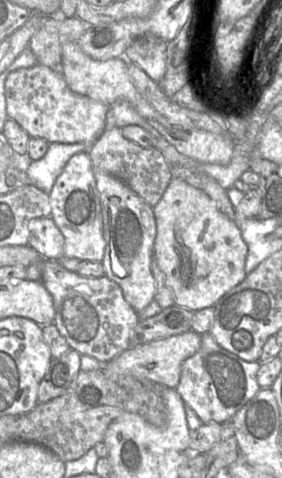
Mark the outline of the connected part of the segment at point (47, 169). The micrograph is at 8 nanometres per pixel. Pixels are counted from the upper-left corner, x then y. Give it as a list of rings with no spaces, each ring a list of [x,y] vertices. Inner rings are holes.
[[[49,143],[41,159],[27,163],[29,183],[49,194],[68,160],[77,153],[87,151],[90,146],[83,143]]]

